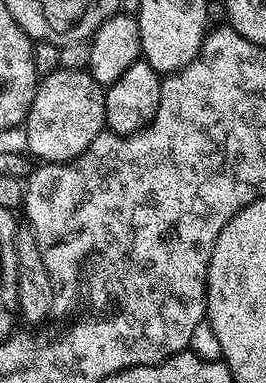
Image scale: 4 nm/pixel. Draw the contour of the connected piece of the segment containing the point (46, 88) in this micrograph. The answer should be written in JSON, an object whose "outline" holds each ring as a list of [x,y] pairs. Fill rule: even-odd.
{"outline":[[[59,68],[38,81],[36,98],[32,98],[24,125],[25,147],[31,157],[39,156],[39,161],[64,164],[76,159],[92,138],[99,136],[105,128],[106,94],[103,85],[93,80],[89,71]]]}

